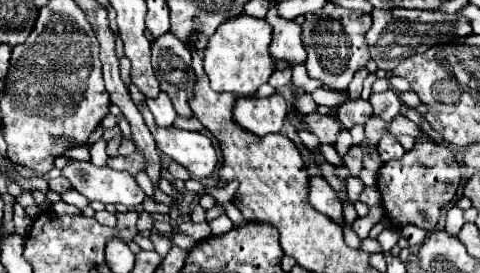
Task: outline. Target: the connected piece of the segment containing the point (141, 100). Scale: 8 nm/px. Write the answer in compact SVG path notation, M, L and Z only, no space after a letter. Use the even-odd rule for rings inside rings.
M130 82L130 94L134 104L144 116L144 122L148 130L152 132L156 146L162 154L172 158L174 162L182 164L194 178L206 178L212 174L216 166L216 152L208 136L202 132L188 132L188 130L178 130L174 126L162 128L154 122L150 110L146 110L146 98L140 94L140 90Z

